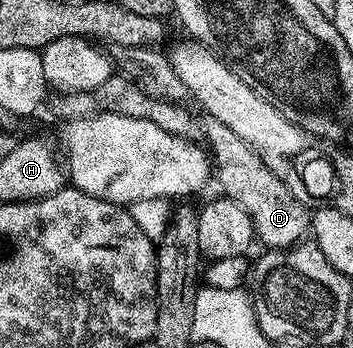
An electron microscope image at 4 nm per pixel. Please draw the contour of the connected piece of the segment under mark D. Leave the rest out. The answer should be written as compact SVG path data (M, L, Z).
M198 113L190 114L190 124L194 131L194 139L200 141L204 137L210 145L211 156L221 163L218 181L221 191L227 198L236 200L247 213L254 225L255 238L265 248L276 251L287 250L297 242L301 242L310 229L310 213L302 203L292 197L287 186L270 169L258 154L236 133L224 125L222 121Z

